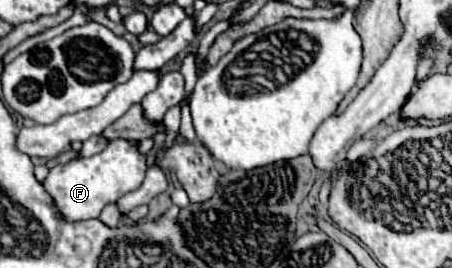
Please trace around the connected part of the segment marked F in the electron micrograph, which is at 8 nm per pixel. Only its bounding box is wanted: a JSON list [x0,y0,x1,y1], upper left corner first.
[43,139,145,221]

